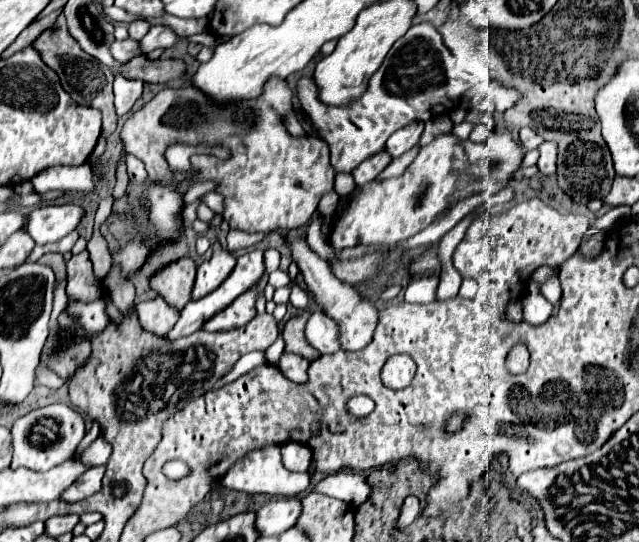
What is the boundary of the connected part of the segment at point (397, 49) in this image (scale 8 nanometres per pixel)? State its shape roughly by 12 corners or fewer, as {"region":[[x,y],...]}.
{"region":[[432,23],[392,45],[340,109],[300,79],[302,109],[350,173],[396,129],[450,113],[470,83]]}

